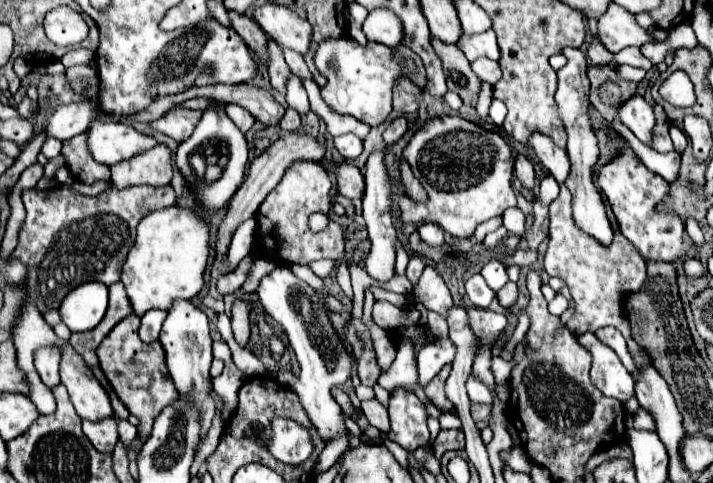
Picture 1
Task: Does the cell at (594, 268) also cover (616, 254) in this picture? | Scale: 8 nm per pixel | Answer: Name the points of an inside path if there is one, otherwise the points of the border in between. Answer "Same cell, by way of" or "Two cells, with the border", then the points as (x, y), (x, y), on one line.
Same cell, by way of (604, 259)

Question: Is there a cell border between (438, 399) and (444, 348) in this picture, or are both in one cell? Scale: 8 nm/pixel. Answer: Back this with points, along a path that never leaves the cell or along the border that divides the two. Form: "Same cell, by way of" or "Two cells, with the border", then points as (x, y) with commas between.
Two cells, with the border (423, 387), (427, 386), (446, 364), (452, 363)

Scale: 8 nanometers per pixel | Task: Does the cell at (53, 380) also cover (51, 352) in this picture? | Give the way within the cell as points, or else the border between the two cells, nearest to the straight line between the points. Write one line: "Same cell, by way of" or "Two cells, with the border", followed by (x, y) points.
Same cell, by way of (52, 366)

